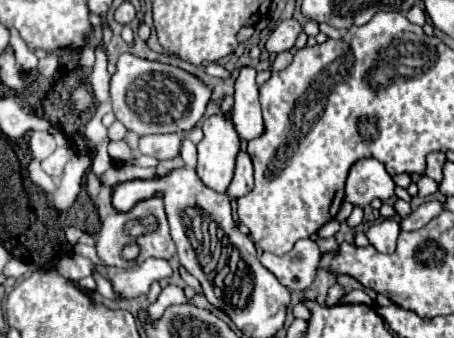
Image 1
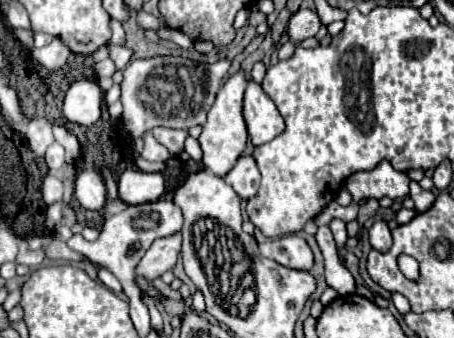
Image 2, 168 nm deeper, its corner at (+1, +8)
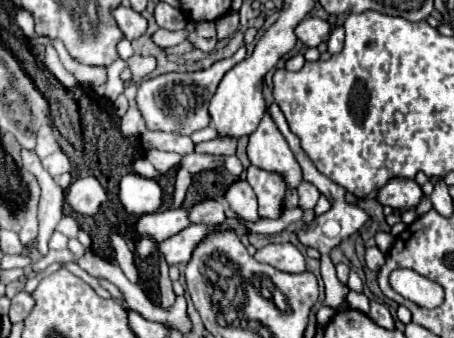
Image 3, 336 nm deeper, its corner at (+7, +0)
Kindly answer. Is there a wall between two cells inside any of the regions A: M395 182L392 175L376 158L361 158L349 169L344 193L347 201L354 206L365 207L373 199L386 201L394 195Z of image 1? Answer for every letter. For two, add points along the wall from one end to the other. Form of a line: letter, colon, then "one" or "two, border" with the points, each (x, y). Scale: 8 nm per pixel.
A: one

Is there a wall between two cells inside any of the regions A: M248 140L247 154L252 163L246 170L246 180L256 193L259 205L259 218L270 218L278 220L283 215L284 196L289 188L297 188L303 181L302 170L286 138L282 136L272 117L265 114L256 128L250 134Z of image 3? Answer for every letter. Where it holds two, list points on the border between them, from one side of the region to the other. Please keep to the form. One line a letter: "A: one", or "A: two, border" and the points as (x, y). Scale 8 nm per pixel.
A: two, border (252, 165), (277, 171), (283, 176), (288, 188)

